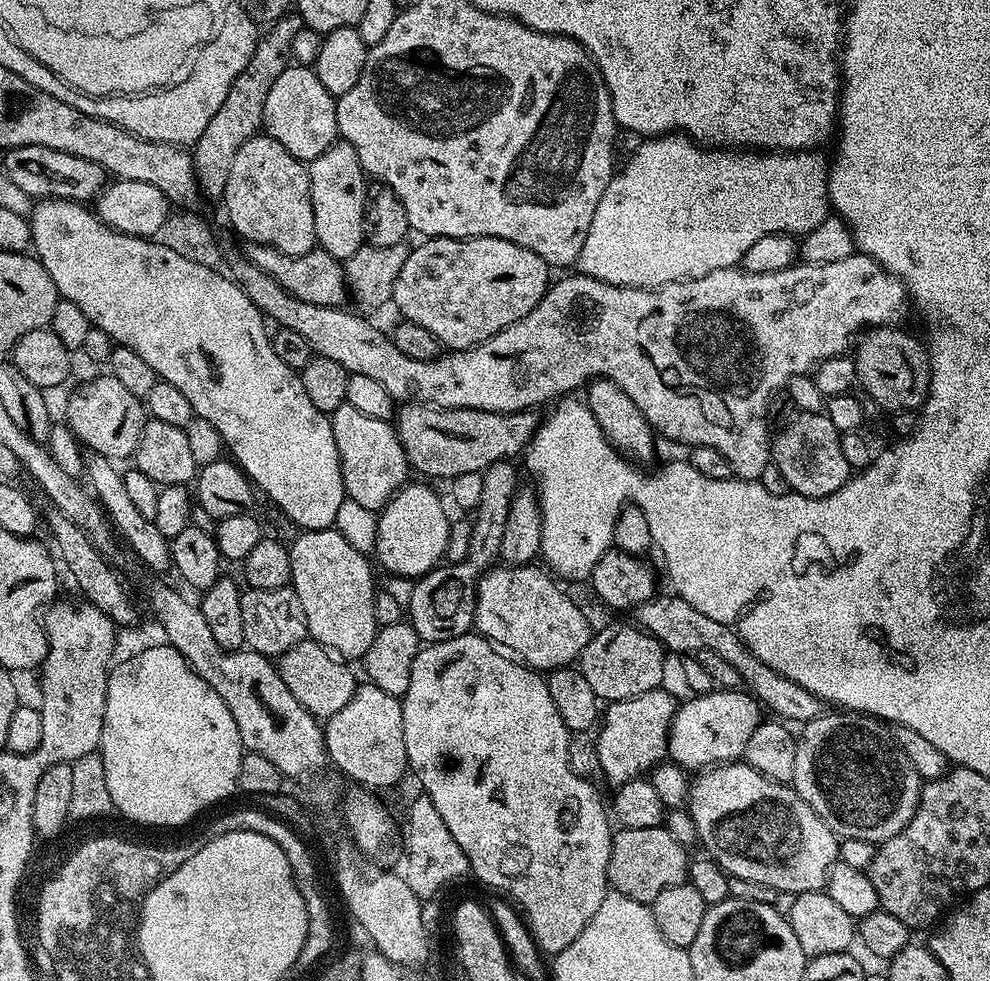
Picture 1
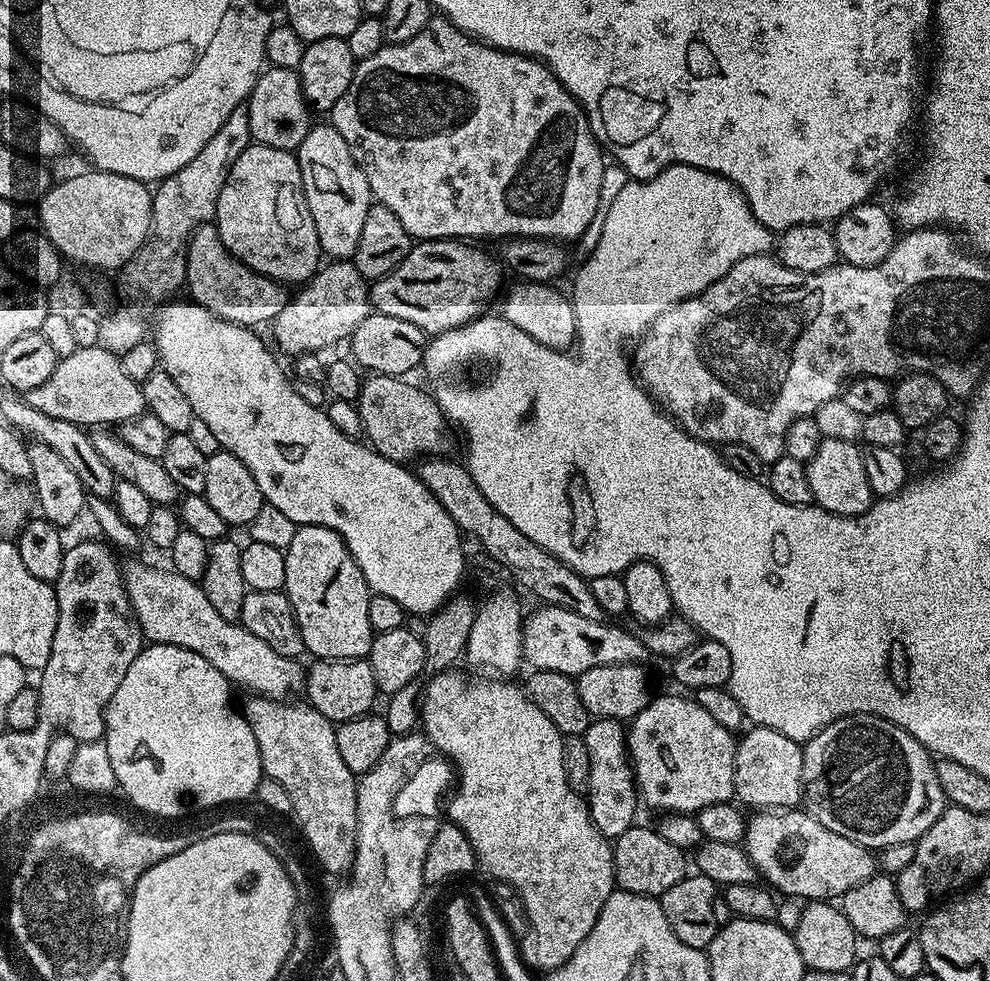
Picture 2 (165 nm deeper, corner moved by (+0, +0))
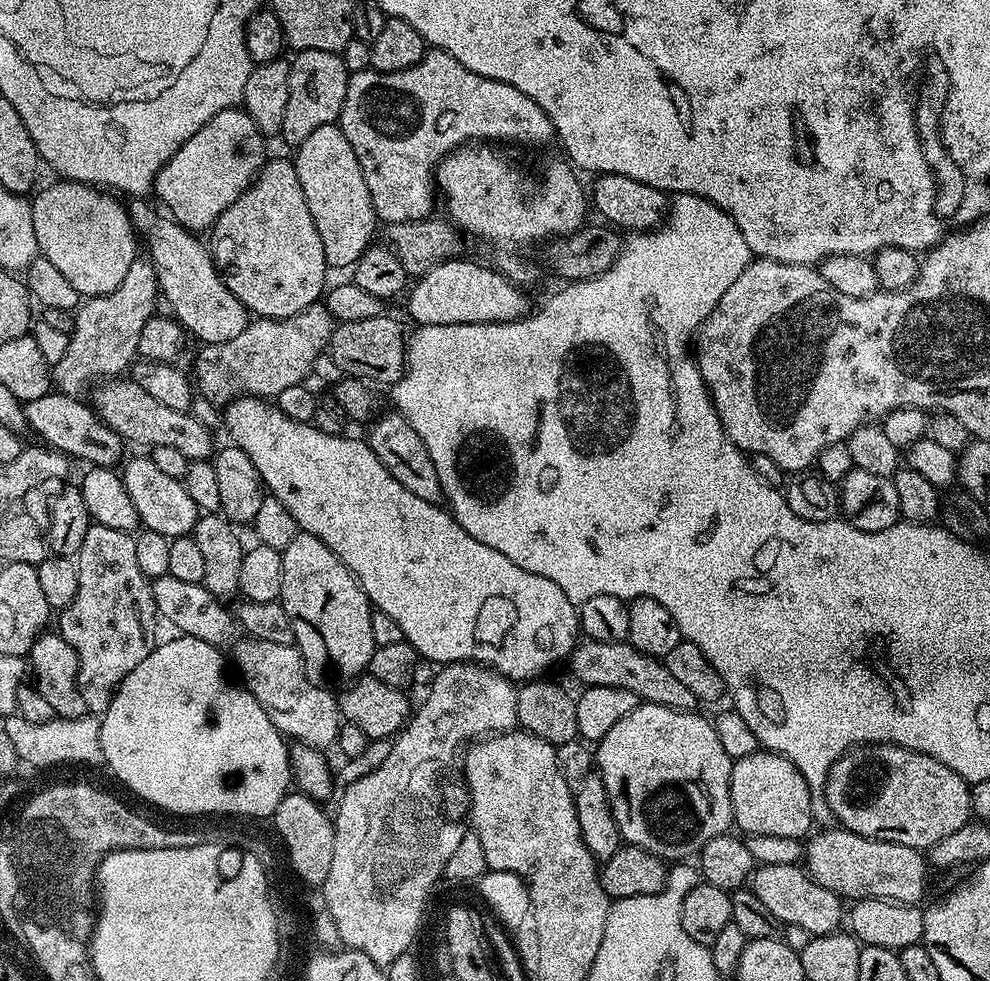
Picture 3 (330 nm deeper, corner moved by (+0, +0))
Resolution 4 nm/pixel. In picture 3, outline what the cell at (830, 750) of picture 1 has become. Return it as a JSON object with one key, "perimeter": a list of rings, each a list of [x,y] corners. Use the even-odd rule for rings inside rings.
{"perimeter":[[[897,744],[849,748],[828,774],[826,803],[835,823],[871,840],[927,850],[972,816],[972,789],[950,766]]]}

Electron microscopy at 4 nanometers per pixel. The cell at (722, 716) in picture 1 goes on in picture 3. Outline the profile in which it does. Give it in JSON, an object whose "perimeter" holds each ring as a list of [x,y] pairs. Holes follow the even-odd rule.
{"perimeter":[[[637,703],[634,711],[617,722],[594,748],[594,768],[602,778],[602,786],[606,786],[621,841],[659,856],[665,862],[684,862],[695,857],[710,838],[725,835],[734,824],[730,798],[734,761],[726,754],[722,742],[718,742],[715,723],[698,713]]]}

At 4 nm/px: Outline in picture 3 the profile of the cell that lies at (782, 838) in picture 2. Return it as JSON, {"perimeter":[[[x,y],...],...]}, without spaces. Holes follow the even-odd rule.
{"perimeter":[[[839,826],[818,832],[807,841],[809,844],[803,849],[802,856],[806,861],[808,875],[826,886],[826,890],[841,898],[849,896],[852,902],[878,898],[899,900],[902,904],[921,903],[920,899],[928,888],[930,873],[930,865],[921,849],[885,840],[871,840]]]}

